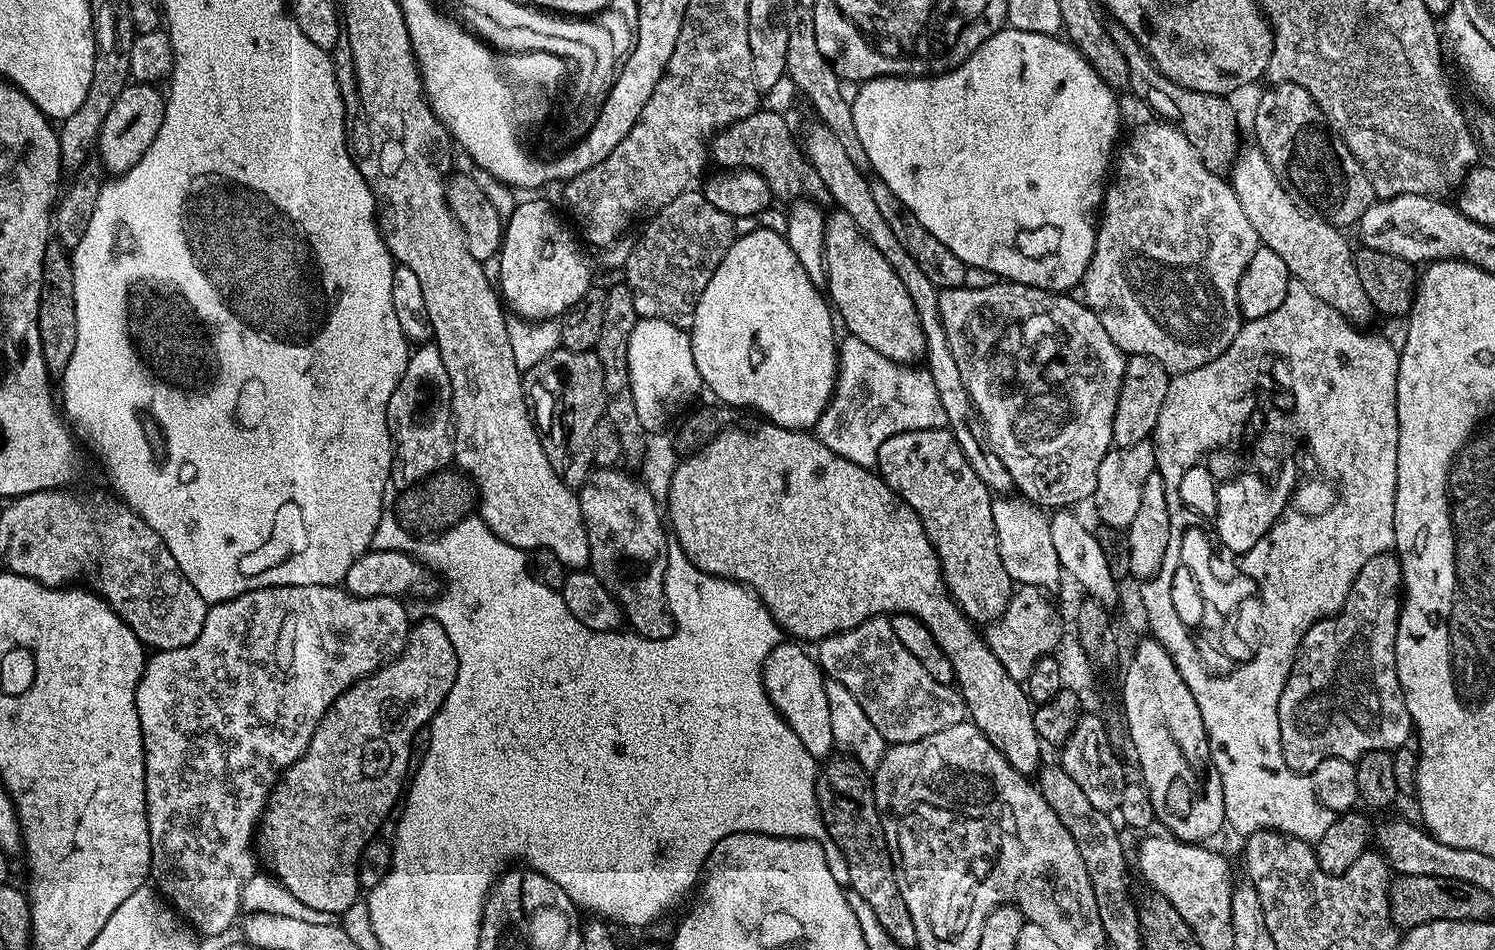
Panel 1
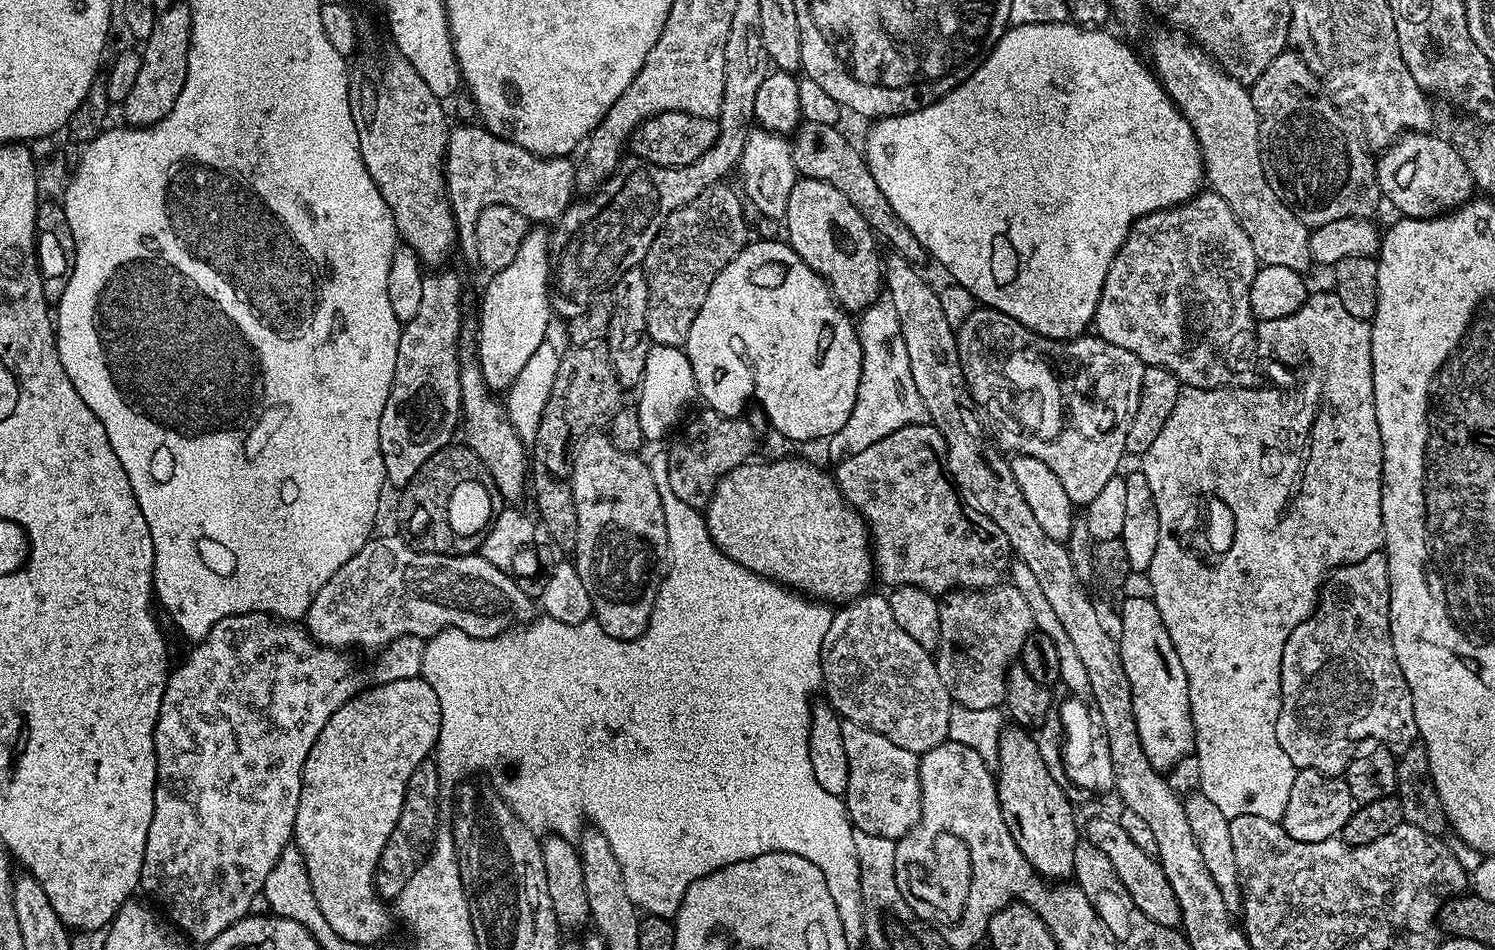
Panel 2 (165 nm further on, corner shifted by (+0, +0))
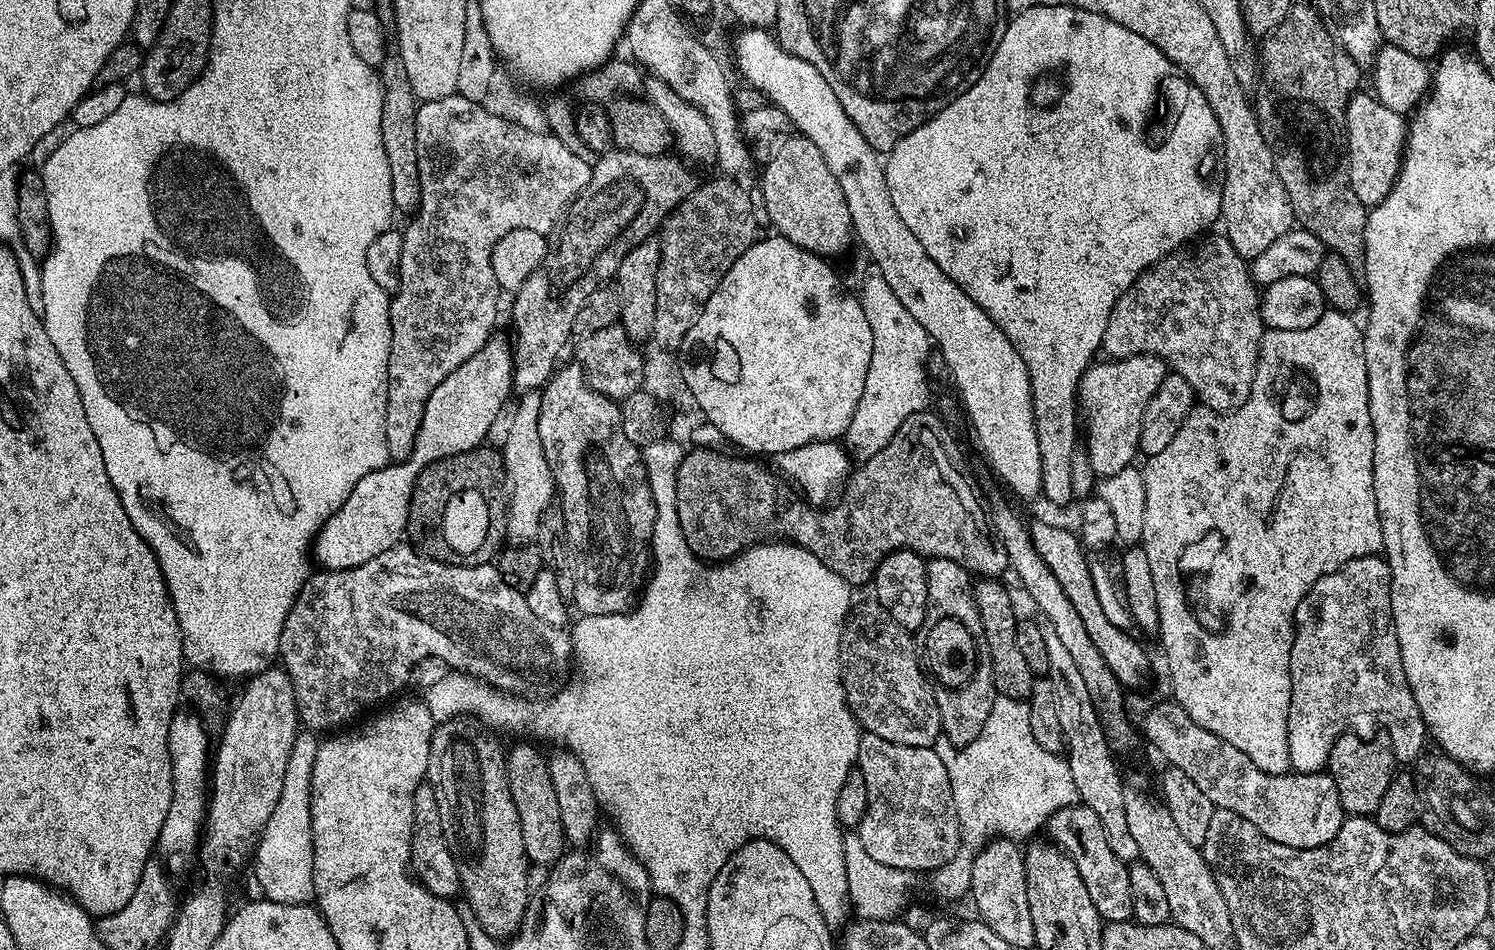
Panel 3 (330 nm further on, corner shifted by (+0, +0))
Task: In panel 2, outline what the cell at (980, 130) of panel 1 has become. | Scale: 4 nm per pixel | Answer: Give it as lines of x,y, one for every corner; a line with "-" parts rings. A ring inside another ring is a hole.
1071,22
1009,27
970,78
925,108
877,119
868,132
866,161
870,174
890,202
893,214
910,228
927,255
936,259
976,302
1014,318
1045,340
1063,342
1085,335
1095,321
1110,262
1114,262
1132,223
1151,212
1185,204
1201,191
1206,180
1200,143
1188,119
1172,103
1155,71
1147,63
1144,65
1118,37
1104,31
1108,30
1081,28

